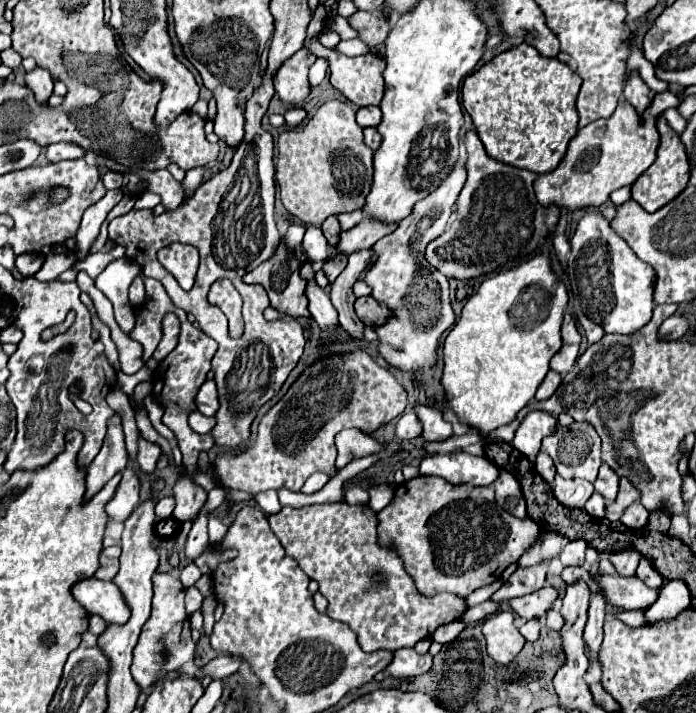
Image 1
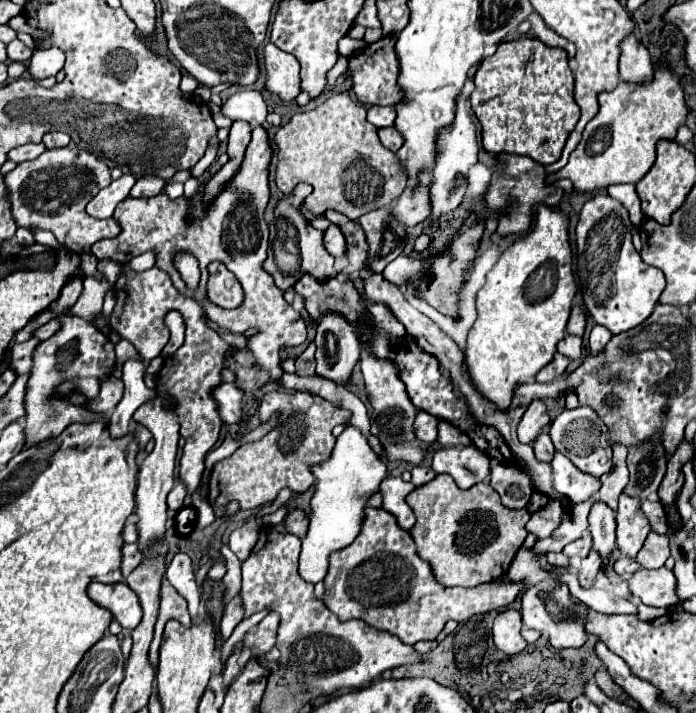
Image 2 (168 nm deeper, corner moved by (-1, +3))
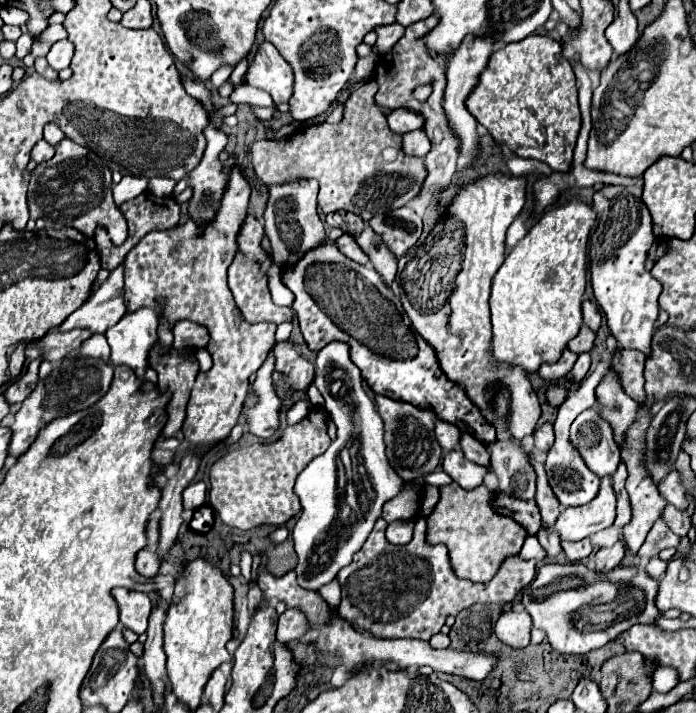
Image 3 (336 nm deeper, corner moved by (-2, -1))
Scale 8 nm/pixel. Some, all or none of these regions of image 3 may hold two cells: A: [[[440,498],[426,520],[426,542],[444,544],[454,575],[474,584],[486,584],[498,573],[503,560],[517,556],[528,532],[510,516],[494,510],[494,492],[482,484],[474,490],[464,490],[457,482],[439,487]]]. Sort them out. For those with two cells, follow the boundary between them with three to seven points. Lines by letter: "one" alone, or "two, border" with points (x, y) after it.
A: one

